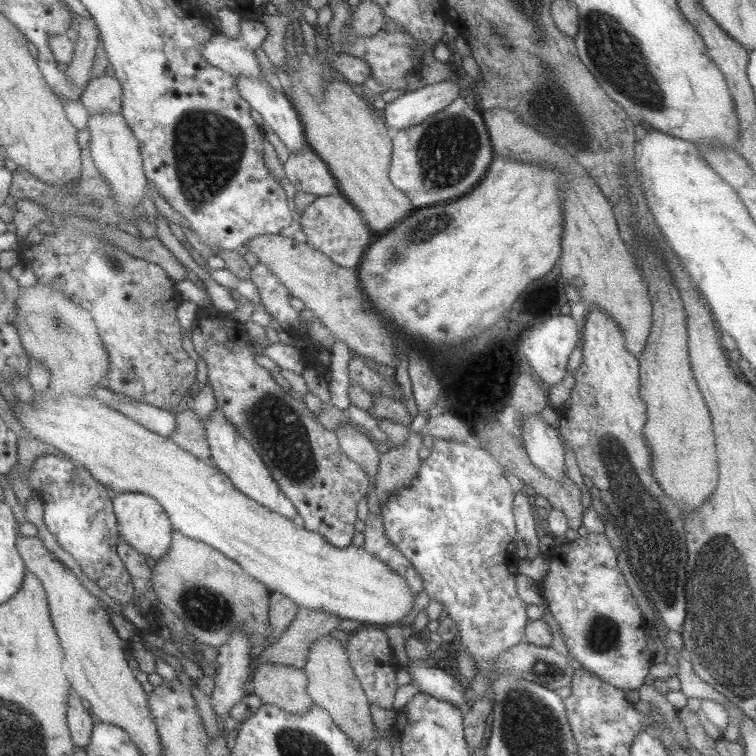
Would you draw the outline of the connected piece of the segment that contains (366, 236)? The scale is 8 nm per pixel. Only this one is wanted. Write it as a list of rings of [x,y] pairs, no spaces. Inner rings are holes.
[[[341,194],[318,196],[303,210],[301,218],[304,241],[316,250],[327,254],[336,264],[347,269],[356,269],[361,261],[362,253],[375,237],[374,232],[362,219],[360,211]]]

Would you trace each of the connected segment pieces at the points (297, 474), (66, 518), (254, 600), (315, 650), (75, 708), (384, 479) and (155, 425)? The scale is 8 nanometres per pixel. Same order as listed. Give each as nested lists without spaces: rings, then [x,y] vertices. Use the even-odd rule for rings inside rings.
[[[197,317],[191,330],[195,351],[206,360],[207,376],[214,390],[218,408],[226,413],[232,426],[238,429],[238,434],[246,438],[246,442],[259,452],[280,490],[297,508],[302,527],[321,534],[335,547],[346,548],[352,545],[352,538],[356,532],[354,524],[358,514],[358,502],[368,492],[370,480],[367,472],[340,449],[335,432],[324,428],[306,403],[296,401],[287,390],[274,381],[268,369],[254,361],[255,354],[248,346],[253,338],[248,337],[244,323],[232,320],[227,325],[218,327],[210,318]]]
[[[46,453],[34,459],[25,483],[43,502],[43,517],[48,530],[61,547],[72,554],[85,575],[116,602],[131,602],[134,585],[117,553],[120,534],[108,488],[100,484],[88,469],[70,459]]]
[[[174,529],[169,551],[155,562],[151,571],[153,590],[157,594],[159,602],[164,603],[174,612],[184,622],[188,633],[198,638],[205,646],[210,645],[216,648],[224,646],[230,636],[236,634],[236,629],[246,631],[246,634],[250,636],[252,648],[264,646],[268,642],[271,591],[259,580],[251,577],[237,562],[230,560],[223,552]]]
[[[330,633],[316,639],[309,648],[308,662],[303,670],[308,677],[306,690],[312,701],[330,714],[333,722],[357,744],[358,748],[365,747],[368,743],[376,745],[376,728],[370,713],[371,704],[348,662],[344,643],[330,636]]]
[[[72,689],[68,696],[68,710],[66,710],[67,725],[71,730],[71,737],[75,746],[85,748],[91,741],[94,722],[89,710],[82,706],[79,694]]]
[[[424,431],[411,432],[404,447],[390,449],[381,456],[374,475],[374,486],[379,499],[384,500],[391,492],[413,481],[421,465],[418,452],[424,448],[423,435]]]
[[[100,383],[94,390],[95,396],[100,402],[106,406],[121,412],[139,422],[144,428],[151,430],[160,436],[171,439],[175,432],[175,411],[164,410],[151,404],[134,400],[125,394],[115,393],[110,390],[106,383]]]

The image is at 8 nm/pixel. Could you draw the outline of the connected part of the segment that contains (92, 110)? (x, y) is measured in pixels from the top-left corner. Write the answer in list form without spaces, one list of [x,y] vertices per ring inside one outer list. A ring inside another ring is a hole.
[[[106,71],[103,75],[90,79],[79,99],[90,116],[102,111],[120,113],[122,96],[123,88],[119,78]]]

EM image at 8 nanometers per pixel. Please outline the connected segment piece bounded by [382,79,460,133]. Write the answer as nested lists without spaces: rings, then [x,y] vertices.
[[[449,79],[406,91],[382,110],[386,126],[391,133],[416,126],[431,114],[444,110],[452,99],[460,97],[459,92],[458,85]]]

